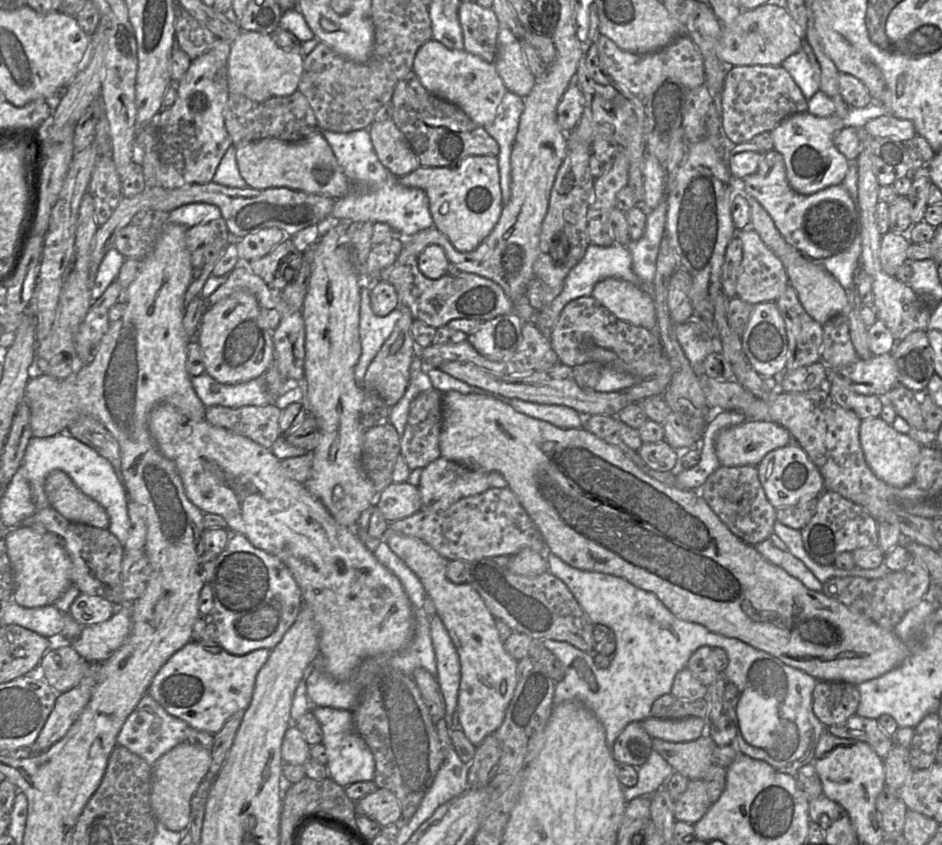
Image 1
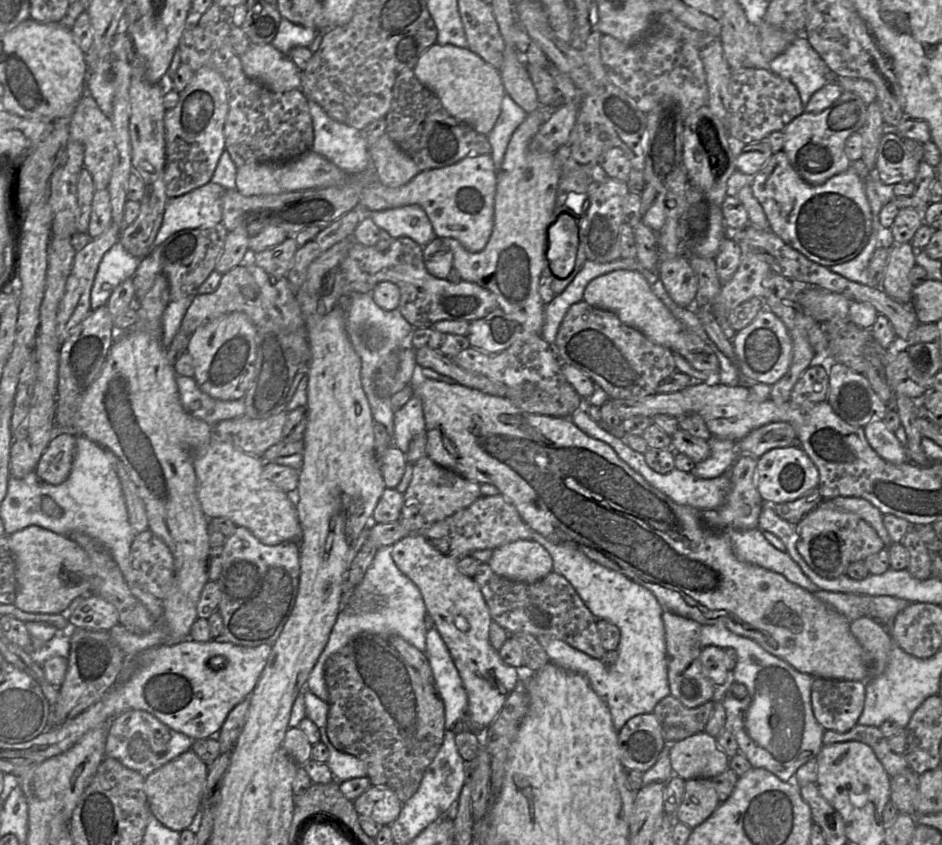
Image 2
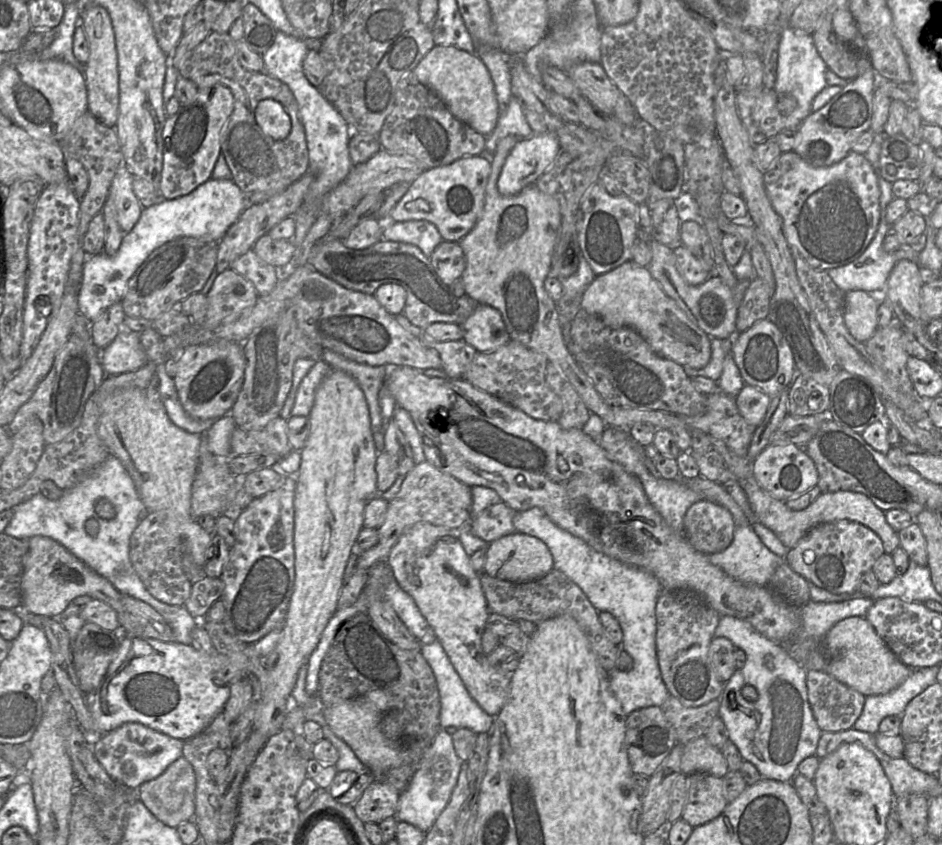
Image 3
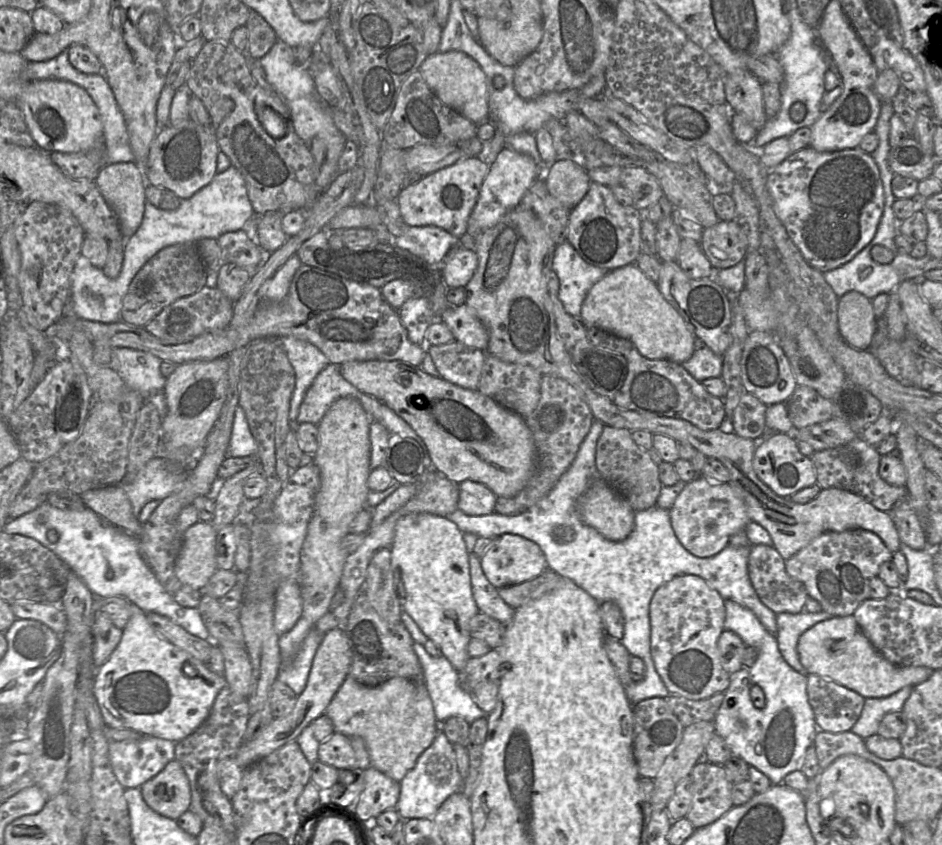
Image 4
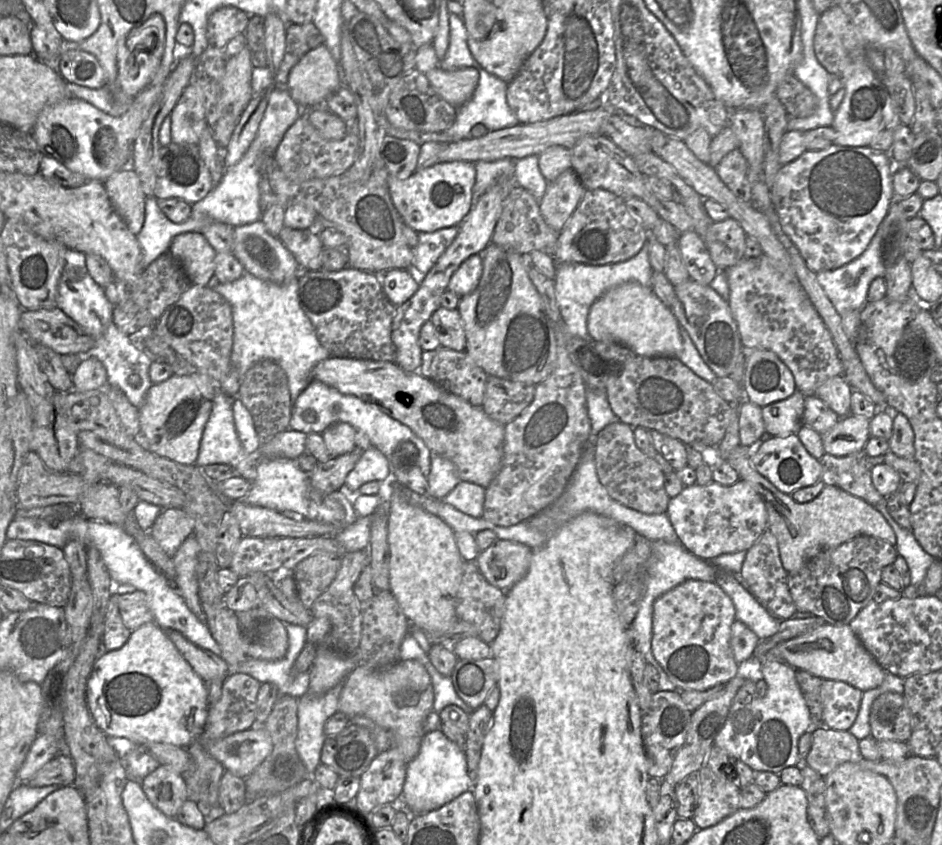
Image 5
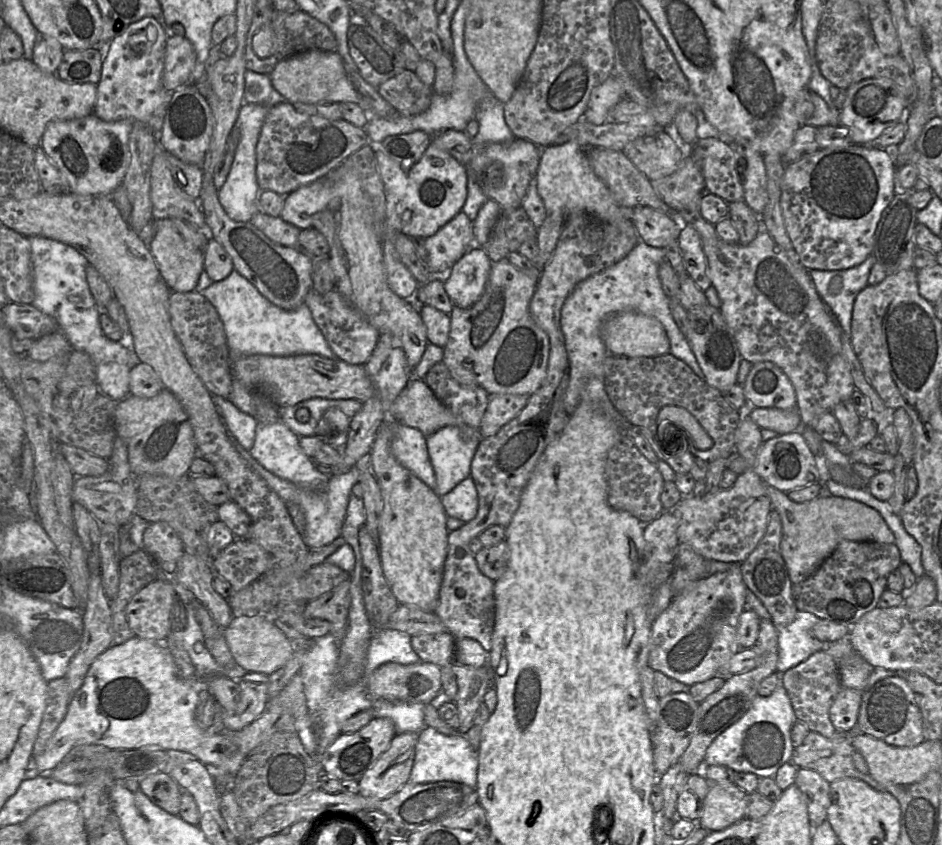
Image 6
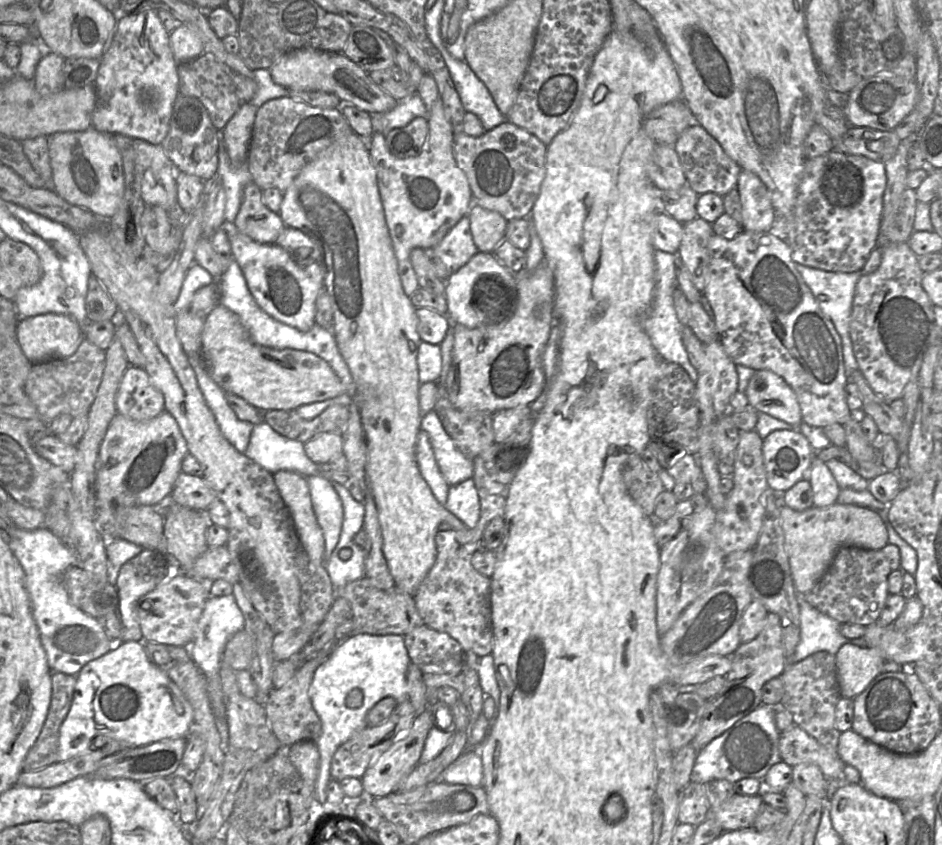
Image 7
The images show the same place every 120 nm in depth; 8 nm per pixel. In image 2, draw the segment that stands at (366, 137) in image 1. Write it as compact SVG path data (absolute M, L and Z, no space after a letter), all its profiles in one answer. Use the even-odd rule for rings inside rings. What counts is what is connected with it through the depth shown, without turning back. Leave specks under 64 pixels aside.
M308 100L314 141L312 150L348 174L361 173L371 166L369 148L360 130L339 123L313 100ZM359 205L355 206L360 221L371 218L374 223L393 238L410 238L425 247L435 237L432 224L422 207L406 205L383 211L372 211Z

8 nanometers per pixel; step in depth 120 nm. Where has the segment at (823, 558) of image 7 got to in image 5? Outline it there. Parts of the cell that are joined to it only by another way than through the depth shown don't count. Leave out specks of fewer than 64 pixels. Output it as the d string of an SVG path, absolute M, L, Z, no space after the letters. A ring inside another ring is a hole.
M739 444L726 459L741 480L748 482L764 501L767 529L776 537L781 563L788 574L798 572L819 553L838 547L859 535L880 538L896 547L896 535L884 516L871 504L836 486L824 486L811 501L798 503L759 474L750 462L749 447Z

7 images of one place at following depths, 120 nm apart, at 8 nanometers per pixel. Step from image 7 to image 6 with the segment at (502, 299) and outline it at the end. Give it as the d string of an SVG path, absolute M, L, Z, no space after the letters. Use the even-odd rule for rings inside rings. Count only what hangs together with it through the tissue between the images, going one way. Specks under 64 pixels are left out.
M472 246L443 276L444 290L454 306L470 308L482 296L492 261L480 246Z

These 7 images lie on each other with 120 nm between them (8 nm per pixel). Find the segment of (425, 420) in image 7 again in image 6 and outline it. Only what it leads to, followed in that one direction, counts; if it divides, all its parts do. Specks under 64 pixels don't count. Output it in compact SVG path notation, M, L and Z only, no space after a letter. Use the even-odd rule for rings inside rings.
M445 426L426 438L427 449L434 469L434 492L443 496L468 478L479 440L466 438L454 426Z

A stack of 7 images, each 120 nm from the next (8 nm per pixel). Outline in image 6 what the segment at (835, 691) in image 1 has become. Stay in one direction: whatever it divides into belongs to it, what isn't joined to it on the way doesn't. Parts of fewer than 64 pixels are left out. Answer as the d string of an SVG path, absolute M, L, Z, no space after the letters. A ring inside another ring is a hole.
M841 687L829 710L829 718L838 732L848 733L856 726L862 692Z

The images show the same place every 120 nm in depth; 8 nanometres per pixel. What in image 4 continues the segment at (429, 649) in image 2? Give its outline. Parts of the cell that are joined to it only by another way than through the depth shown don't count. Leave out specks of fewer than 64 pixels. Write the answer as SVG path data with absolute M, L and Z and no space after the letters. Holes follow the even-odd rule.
M414 642L413 649L422 666L424 683L428 689L434 706L434 712L437 718L437 734L444 732L443 722L452 716L460 716L469 724L476 719L487 716L477 705L472 694L460 686L458 671L444 655L440 657L433 657L426 651L424 645L417 642Z

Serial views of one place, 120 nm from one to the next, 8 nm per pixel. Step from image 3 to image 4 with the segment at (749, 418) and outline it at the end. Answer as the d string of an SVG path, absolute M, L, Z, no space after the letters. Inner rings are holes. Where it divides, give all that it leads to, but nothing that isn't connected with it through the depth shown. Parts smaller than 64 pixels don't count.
M744 392L733 412L730 430L742 438L760 440L766 433L766 408L754 395Z

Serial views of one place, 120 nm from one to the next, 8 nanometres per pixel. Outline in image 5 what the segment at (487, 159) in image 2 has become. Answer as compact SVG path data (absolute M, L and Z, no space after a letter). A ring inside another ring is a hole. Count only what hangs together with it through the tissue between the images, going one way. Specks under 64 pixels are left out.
M451 161L437 162L403 180L389 175L387 183L391 201L403 222L420 233L458 226L472 208L475 179L474 163Z

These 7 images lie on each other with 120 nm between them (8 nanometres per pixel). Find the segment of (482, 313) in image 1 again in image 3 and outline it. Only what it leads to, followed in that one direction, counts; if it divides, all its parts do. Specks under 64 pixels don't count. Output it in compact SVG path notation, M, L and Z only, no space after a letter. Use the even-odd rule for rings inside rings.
M331 240L313 245L307 264L347 289L370 295L383 284L401 285L407 293L403 315L421 330L435 322L460 325L480 305L466 294L454 296L437 275L430 259L412 244L380 240L365 249L352 249L345 246L342 240Z

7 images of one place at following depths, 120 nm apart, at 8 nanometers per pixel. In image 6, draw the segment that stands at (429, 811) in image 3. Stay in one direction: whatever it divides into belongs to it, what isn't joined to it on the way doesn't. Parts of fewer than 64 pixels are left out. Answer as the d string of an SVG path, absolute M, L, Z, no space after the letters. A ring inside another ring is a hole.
M425 726L418 734L415 758L409 782L424 784L439 781L453 781L476 788L477 771L477 751L472 748L465 735L445 735L430 726Z

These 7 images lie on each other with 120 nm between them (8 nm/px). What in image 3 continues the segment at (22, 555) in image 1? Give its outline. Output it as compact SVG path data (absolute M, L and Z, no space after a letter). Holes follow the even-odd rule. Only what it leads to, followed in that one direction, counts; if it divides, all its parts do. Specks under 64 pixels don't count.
M34 536L28 540L21 587L21 605L30 613L58 618L75 598L87 595L110 605L117 612L120 625L123 624L122 597L124 595L108 579L89 568L51 538Z

